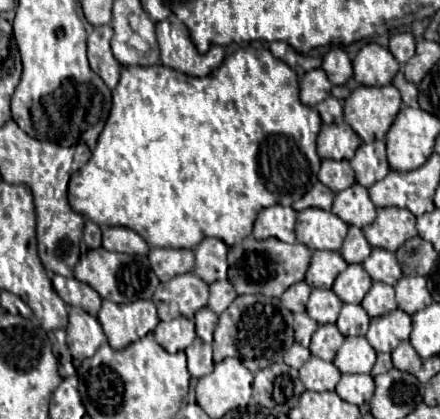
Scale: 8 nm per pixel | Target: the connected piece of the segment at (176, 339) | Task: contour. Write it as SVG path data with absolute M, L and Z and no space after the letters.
M177 317L171 321L161 321L153 333L155 333L157 343L165 351L177 353L177 351L185 351L193 343L195 323L187 317Z

